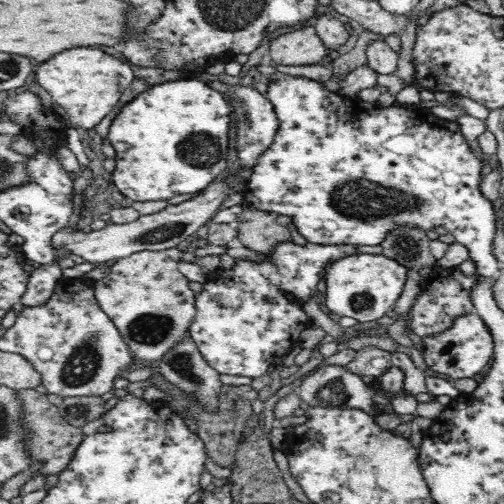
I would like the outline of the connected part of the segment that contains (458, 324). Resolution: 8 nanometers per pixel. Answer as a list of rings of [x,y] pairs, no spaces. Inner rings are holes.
[[[475,313],[462,314],[453,320],[451,327],[441,330],[436,336],[422,336],[417,339],[428,373],[451,381],[476,376],[484,370],[486,364],[490,364],[493,356],[493,340],[480,317]]]

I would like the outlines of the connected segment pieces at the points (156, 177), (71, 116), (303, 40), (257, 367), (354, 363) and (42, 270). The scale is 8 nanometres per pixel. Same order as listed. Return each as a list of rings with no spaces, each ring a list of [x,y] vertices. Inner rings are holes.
[[[194,77],[179,78],[176,80],[168,80],[157,84],[149,85],[146,92],[138,94],[138,98],[132,98],[118,111],[116,118],[112,121],[105,140],[112,146],[115,152],[114,160],[116,166],[110,174],[110,181],[116,187],[116,190],[123,194],[126,199],[132,202],[154,202],[168,201],[175,196],[183,194],[194,194],[204,191],[215,179],[219,179],[225,174],[226,162],[228,162],[228,132],[230,132],[230,112],[232,112],[232,103],[226,100],[226,96],[218,90],[210,87],[204,81],[200,81]]]
[[[72,48],[56,54],[46,64],[42,64],[36,70],[35,78],[50,94],[54,104],[64,110],[72,127],[92,130],[114,110],[114,106],[120,102],[122,90],[126,90],[134,74],[126,64],[100,50]]]
[[[300,25],[270,42],[271,60],[278,64],[325,64],[330,53],[312,25]]]
[[[286,240],[274,244],[270,254],[258,255],[258,260],[234,258],[228,269],[216,269],[206,276],[202,290],[195,293],[196,316],[189,327],[188,334],[194,339],[200,354],[218,374],[244,376],[256,379],[268,373],[270,365],[279,364],[293,344],[298,344],[312,325],[304,305],[314,296],[318,284],[325,279],[328,264],[342,258],[359,254],[359,246],[342,244],[322,246],[306,242],[304,246]]]
[[[368,345],[355,351],[353,359],[344,365],[343,369],[360,377],[373,376],[379,380],[380,376],[386,374],[392,366],[391,353]]]
[[[59,256],[35,268],[28,280],[28,288],[21,298],[24,307],[44,307],[63,278],[62,270]]]

